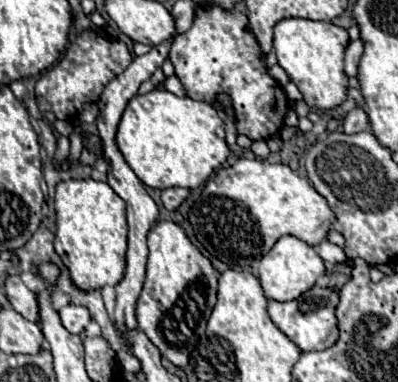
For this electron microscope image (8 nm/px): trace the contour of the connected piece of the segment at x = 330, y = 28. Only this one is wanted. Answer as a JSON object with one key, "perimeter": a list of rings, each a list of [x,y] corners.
{"perimeter":[[[282,19],[274,27],[274,49],[278,65],[300,89],[306,105],[320,111],[336,109],[348,95],[348,77],[344,73],[344,55],[348,43],[348,29],[338,27],[330,21]]]}

